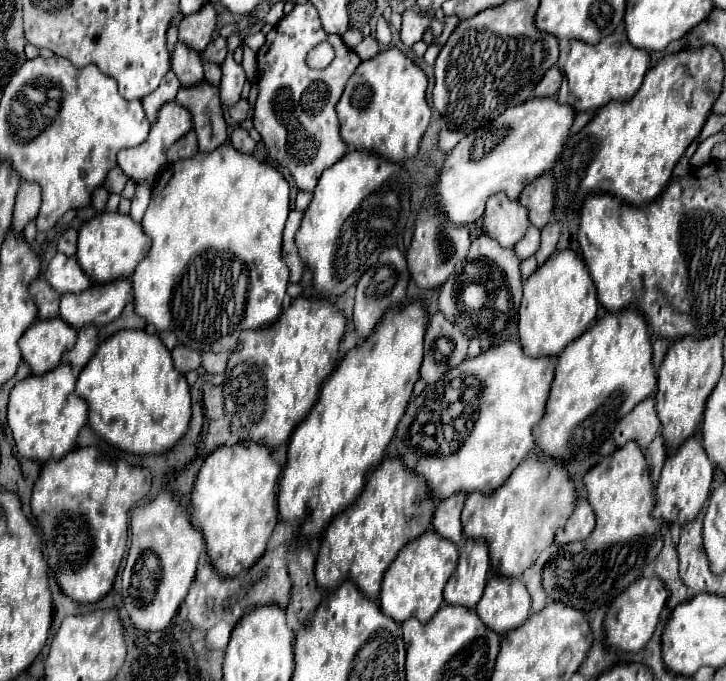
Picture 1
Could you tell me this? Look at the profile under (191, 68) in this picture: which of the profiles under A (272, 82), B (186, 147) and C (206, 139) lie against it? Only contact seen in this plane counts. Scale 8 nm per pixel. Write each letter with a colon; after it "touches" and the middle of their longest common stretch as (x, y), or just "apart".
A: apart
B: apart
C: touches (192, 85)

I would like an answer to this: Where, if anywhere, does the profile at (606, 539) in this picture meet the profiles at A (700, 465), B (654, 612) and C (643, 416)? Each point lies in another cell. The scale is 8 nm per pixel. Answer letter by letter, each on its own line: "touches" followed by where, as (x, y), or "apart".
A: touches (654, 507)
B: touches (625, 589)
C: touches (635, 442)

